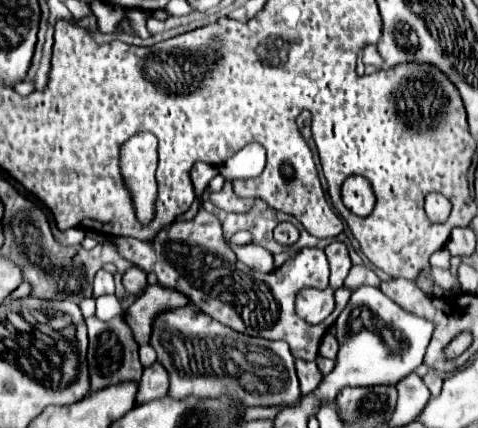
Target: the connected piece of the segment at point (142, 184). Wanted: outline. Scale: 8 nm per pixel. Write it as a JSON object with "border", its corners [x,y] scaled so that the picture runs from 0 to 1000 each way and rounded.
{"border":[[[291,308],[274,318],[249,350],[249,397],[257,430],[274,458],[274,472],[282,481],[287,514],[295,523],[316,523],[324,505],[324,470],[328,467],[328,421],[324,421],[324,397],[328,397],[328,322],[316,308]]]}

